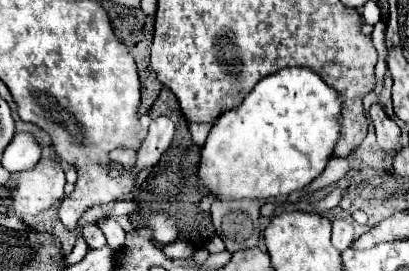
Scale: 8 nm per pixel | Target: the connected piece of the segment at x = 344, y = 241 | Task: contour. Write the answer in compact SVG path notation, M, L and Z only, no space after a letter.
M345 219L333 221L333 237L331 237L331 241L339 251L349 249L353 245L353 241L355 241L353 225L349 221L345 221Z

